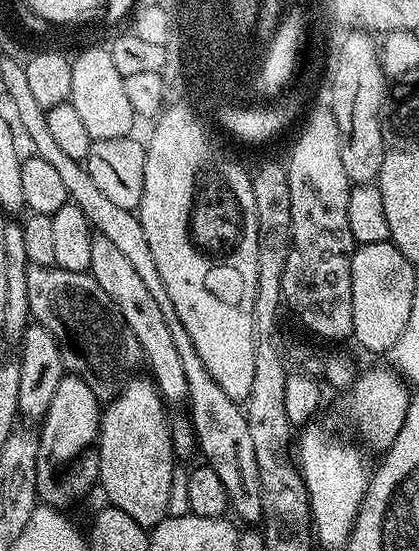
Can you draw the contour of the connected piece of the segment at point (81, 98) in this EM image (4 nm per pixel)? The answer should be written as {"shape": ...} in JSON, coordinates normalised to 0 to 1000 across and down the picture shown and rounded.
{"shape":[[[205,85],[200,98],[181,109],[169,127],[169,171],[165,181],[181,203],[198,212],[208,243],[222,256],[260,250],[265,256],[305,247],[320,236],[322,205],[313,185],[303,185],[298,140],[274,127],[274,113],[263,109],[246,85]]]}

